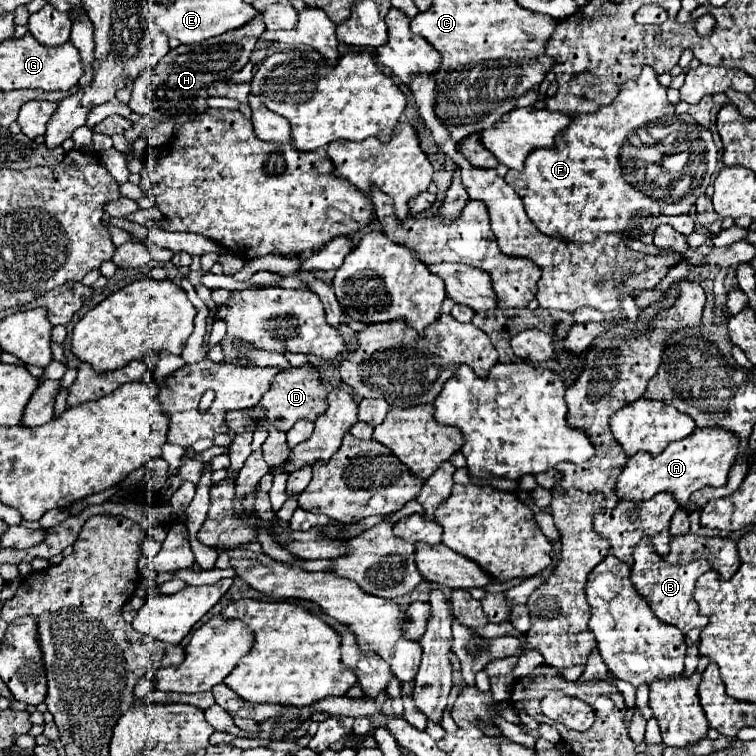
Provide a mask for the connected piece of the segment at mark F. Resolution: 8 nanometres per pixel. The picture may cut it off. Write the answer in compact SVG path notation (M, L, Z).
M644 67L640 77L636 81L626 81L620 87L618 97L598 109L596 113L582 113L576 115L570 127L558 137L554 149L538 149L528 159L522 171L508 171L506 181L516 189L516 193L522 197L526 213L536 223L536 227L546 235L558 235L568 241L582 241L586 235L600 235L600 233L626 233L632 239L640 237L646 227L646 217L656 215L686 215L690 207L696 203L698 195L706 193L706 187L712 183L712 175L716 171L716 151L708 151L708 157L704 149L700 153L694 153L692 167L682 169L680 173L668 173L668 181L664 185L658 185L658 181L648 181L642 175L642 169L634 165L624 165L620 151L628 139L636 131L636 127L646 127L648 123L654 123L662 117L672 117L674 105L666 99L666 87L658 83L658 75L652 67Z

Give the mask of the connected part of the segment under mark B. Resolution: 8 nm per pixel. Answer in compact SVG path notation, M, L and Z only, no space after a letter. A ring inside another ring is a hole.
M640 541L632 557L634 557L634 565L632 565L630 579L660 621L678 627L682 633L688 633L694 627L706 625L706 617L698 613L698 605L692 597L696 579L712 567L706 559L696 559L688 565L670 565L654 551L652 541Z

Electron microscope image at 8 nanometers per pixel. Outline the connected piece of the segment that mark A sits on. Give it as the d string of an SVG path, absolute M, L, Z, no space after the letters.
M708 427L708 429L694 429L690 437L684 437L682 441L670 443L660 455L650 455L646 451L640 451L632 455L618 479L616 493L620 499L630 501L644 501L660 491L674 493L676 501L680 505L688 503L688 497L706 487L722 487L726 485L728 471L736 461L736 455L740 451L740 439L722 427Z

